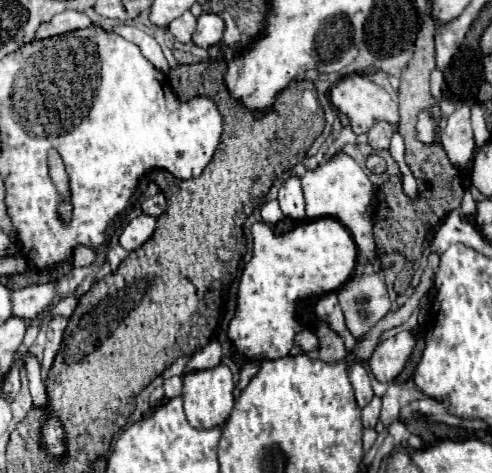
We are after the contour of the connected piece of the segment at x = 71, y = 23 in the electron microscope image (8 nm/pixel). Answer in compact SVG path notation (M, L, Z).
M66 10L66 12L56 14L50 22L44 22L44 24L36 30L36 38L34 38L34 40L50 38L50 36L64 34L64 32L78 30L78 28L86 28L86 26L90 26L88 16L84 16L82 12L76 12L76 10Z

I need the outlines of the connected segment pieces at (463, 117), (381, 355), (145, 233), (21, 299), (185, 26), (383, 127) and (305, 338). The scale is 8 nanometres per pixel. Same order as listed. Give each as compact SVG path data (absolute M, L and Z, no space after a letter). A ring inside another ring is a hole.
M459 103L456 112L448 118L446 128L440 132L440 144L456 168L462 170L470 164L474 156L474 135L468 104Z
M400 332L394 338L382 340L372 358L368 360L368 366L378 382L392 382L406 366L406 360L416 344L416 338L410 332Z
M142 214L138 218L134 218L120 234L120 246L126 248L128 252L140 248L154 232L156 228L156 218L154 216L148 216L148 214Z
M54 282L36 284L12 291L12 314L35 319L44 311L54 296Z
M186 10L180 18L176 18L176 20L168 26L168 30L174 34L176 40L180 40L180 42L191 42L196 25L197 19L192 16L190 10Z
M376 122L368 132L368 142L374 150L384 150L390 146L390 138L396 132L396 128L388 122Z
M302 330L302 332L296 336L296 344L298 344L300 348L304 348L304 350L314 350L314 348L318 348L318 340L316 340L316 336L314 336L312 330Z

